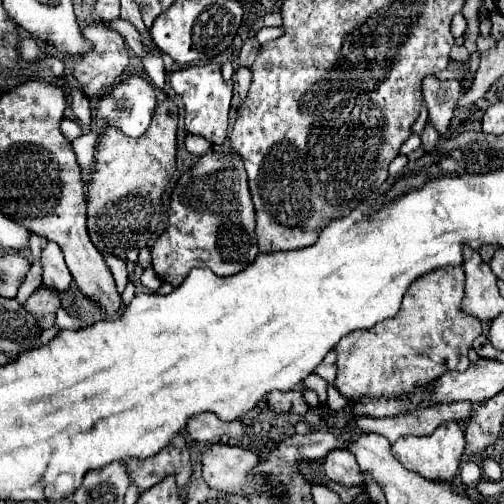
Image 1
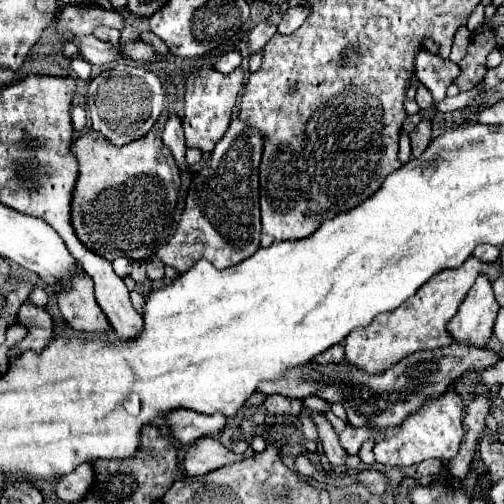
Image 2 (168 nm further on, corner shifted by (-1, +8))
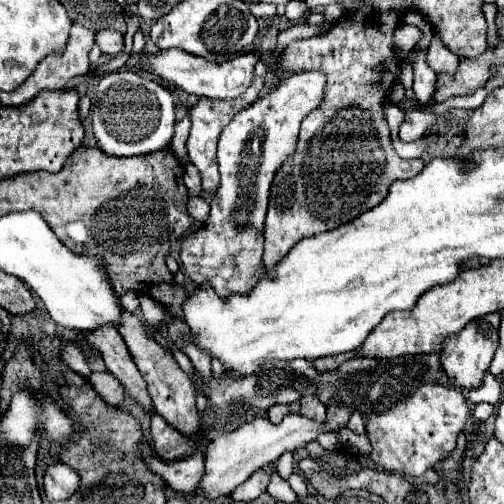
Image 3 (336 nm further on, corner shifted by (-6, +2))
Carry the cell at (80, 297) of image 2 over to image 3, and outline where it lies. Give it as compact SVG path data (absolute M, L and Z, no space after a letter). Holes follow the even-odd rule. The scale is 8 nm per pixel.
M103 326L99 330L95 330L93 334L83 334L87 344L97 348L103 354L105 366L109 368L109 372L125 386L125 390L129 392L129 396L149 414L153 414L153 406L151 406L151 396L147 394L147 384L143 382L143 376L139 374L127 346L125 340L121 338L121 334L111 328L111 326Z

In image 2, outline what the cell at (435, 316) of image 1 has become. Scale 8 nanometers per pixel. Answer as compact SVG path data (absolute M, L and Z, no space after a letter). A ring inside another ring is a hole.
M470 256L466 260L466 264L462 264L462 268L446 268L446 272L438 272L438 276L434 276L434 280L430 280L430 284L426 284L426 288L420 288L410 300L406 300L406 304L402 304L402 308L396 308L394 312L386 312L386 314L378 316L378 320L374 320L368 328L350 332L350 336L346 336L346 340L344 340L346 362L356 368L362 368L370 374L380 374L380 372L386 372L388 368L392 368L394 364L398 364L398 360L402 360L414 352L452 346L456 340L450 338L446 324L450 322L450 318L454 318L464 296L468 294L474 280L482 272L488 274L490 280L496 280L500 274L500 266L484 264L478 258Z

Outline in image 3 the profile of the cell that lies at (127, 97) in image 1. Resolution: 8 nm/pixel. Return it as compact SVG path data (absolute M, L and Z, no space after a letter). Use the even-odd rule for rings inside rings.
M127 70L101 78L93 96L91 118L99 148L111 156L141 156L165 150L175 134L175 106L169 90Z

